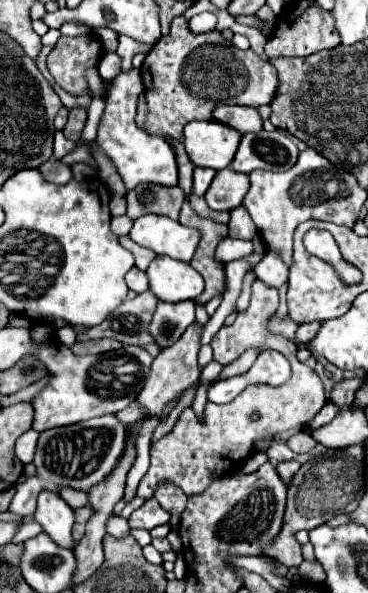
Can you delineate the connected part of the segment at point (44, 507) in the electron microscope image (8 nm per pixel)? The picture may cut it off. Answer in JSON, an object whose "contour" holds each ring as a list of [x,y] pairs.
{"contour":[[[43,491],[37,499],[37,511],[35,511],[35,521],[41,523],[43,531],[61,547],[73,547],[75,541],[71,537],[71,527],[73,527],[73,511],[71,507],[51,491]]]}

